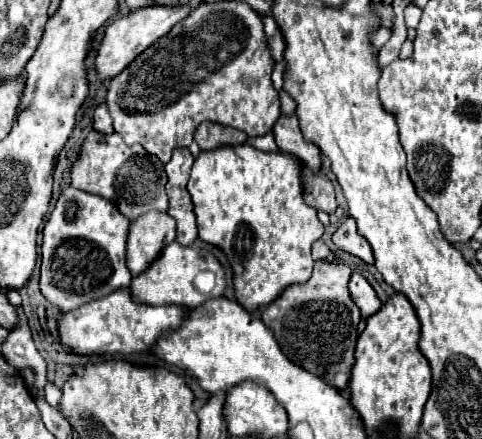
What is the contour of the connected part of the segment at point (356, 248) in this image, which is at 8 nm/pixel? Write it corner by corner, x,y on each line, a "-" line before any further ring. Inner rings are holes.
347,217
343,221
343,225
333,233
333,243
335,243
335,247
339,247
339,249
363,259
367,265
373,265
373,261
375,261
371,245
367,243
365,237
359,235
353,217

